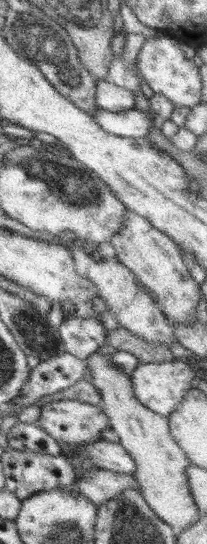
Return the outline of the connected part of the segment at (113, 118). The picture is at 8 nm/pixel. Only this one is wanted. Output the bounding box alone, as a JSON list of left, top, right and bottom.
[94,108,154,138]

